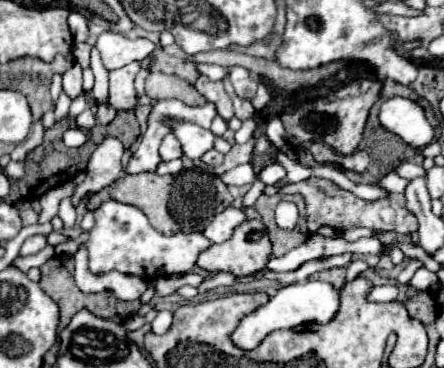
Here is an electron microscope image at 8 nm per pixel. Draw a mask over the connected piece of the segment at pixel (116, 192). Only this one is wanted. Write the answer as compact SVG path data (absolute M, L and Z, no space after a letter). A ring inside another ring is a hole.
M188 169L188 171L182 171L178 173L178 177L174 175L156 175L156 173L138 173L138 175L124 175L120 179L116 179L114 183L110 183L108 187L104 187L102 191L94 193L88 201L86 201L86 207L88 211L96 211L104 201L108 199L114 199L114 201L120 201L120 203L128 203L128 205L134 205L138 207L148 219L150 219L150 225L164 233L164 235L174 235L174 233L194 233L194 231L204 231L206 225L210 223L210 219L214 219L216 213L220 213L222 209L226 209L228 205L232 205L232 195L228 191L228 187L222 183L220 177L212 175L212 173L206 173L202 169Z

